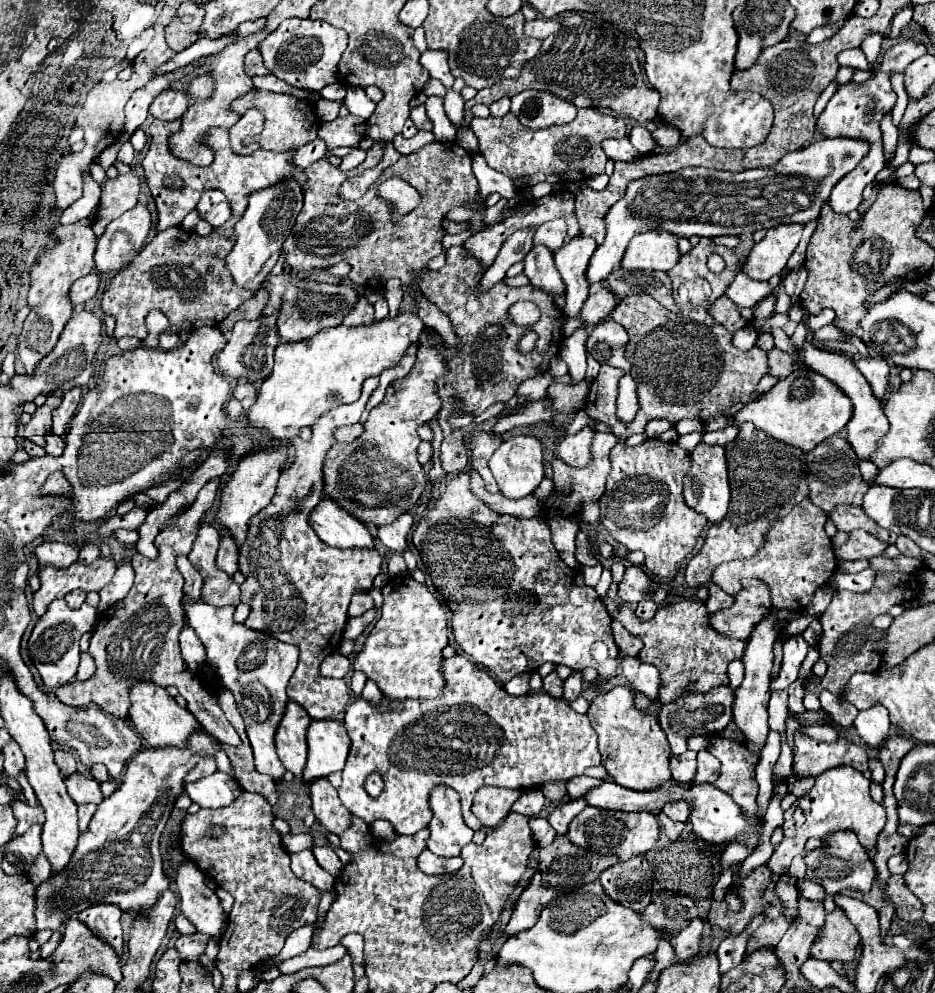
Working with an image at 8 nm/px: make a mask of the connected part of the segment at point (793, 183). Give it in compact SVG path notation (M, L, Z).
M822 139L814 141L808 147L788 153L788 157L782 157L772 169L748 169L742 173L728 173L728 171L714 171L714 169L700 169L700 167L684 167L676 173L664 173L664 175L652 175L644 179L636 179L628 185L626 195L612 205L612 211L606 213L606 239L592 255L592 261L586 269L588 283L600 283L608 273L614 271L614 267L620 265L624 259L626 247L630 239L638 233L652 231L652 229L664 229L680 235L680 237L718 237L718 235L740 235L740 233L754 233L758 229L770 229L782 223L802 223L818 219L822 201L830 197L832 187L848 175L868 153L868 143L854 141L854 139Z

